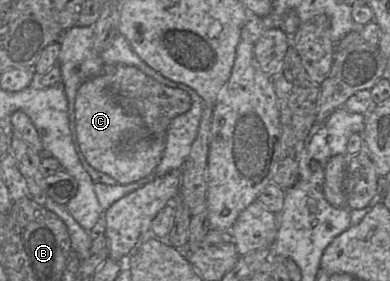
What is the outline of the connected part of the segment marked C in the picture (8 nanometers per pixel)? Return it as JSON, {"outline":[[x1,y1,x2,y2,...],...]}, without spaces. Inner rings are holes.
{"outline":[[99,75,85,81,77,90,75,98,75,126,80,149,87,162,97,171,126,185,150,175,161,162,166,148,165,137,151,137,137,114,128,113,109,91,108,77],[134,129,140,137,132,146,120,147,122,134]]}

